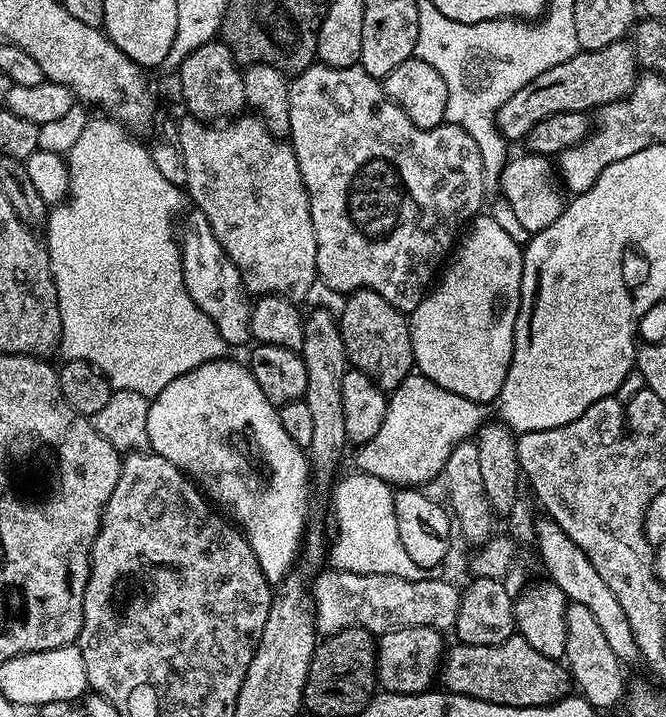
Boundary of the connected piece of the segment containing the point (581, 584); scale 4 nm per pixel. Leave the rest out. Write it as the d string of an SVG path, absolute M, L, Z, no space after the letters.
M551 518L543 519L535 521L534 548L535 551L540 551L540 560L544 563L545 570L548 571L545 572L547 579L557 584L568 602L586 606L586 610L590 610L590 614L594 614L602 634L606 634L606 643L610 646L610 650L614 650L614 654L621 662L639 661L641 655L638 650L638 642L634 642L634 630L630 630L630 621L626 619L618 598L614 598L614 594L610 594L610 586L606 586L606 582L602 582L598 570L594 570L590 558L586 558L586 554L582 554L579 546Z

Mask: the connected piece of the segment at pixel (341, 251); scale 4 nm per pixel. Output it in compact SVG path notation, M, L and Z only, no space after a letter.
M313 62L306 70L297 72L291 77L288 85L288 109L290 110L290 126L288 127L290 143L298 158L298 170L302 174L302 182L306 186L306 194L310 202L310 218L314 222L314 238L318 242L318 258L316 259L318 279L326 282L326 286L330 286L333 290L345 294L357 292L360 288L369 288L374 290L374 294L382 294L382 298L386 298L386 302L390 302L390 306L394 306L399 312L410 314L424 301L438 269L453 251L462 229L483 209L480 207L483 206L484 195L486 195L484 167L482 154L478 154L478 146L474 138L470 138L470 134L466 134L466 130L462 130L458 125L447 122L439 124L437 128L414 126L414 122L406 118L404 111L384 93L383 83L370 74L366 74L366 70L359 66L331 68L325 64Z

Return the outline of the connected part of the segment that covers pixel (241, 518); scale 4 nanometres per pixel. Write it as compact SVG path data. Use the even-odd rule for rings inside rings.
M228 359L206 362L174 378L166 390L151 397L146 414L148 448L166 458L166 462L174 462L180 472L203 489L209 501L221 504L219 507L239 525L250 542L254 558L258 558L258 566L262 566L262 574L266 574L268 583L279 586L293 571L292 563L302 552L309 523L310 461L305 449L298 447L294 438L282 430L277 405L262 394L258 382L254 382L251 367L244 365L243 368L238 361Z

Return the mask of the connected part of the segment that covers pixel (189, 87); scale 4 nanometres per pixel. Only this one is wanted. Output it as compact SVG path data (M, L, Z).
M214 39L206 46L198 46L181 62L180 96L195 119L205 122L223 122L235 118L245 111L244 78L228 45Z

